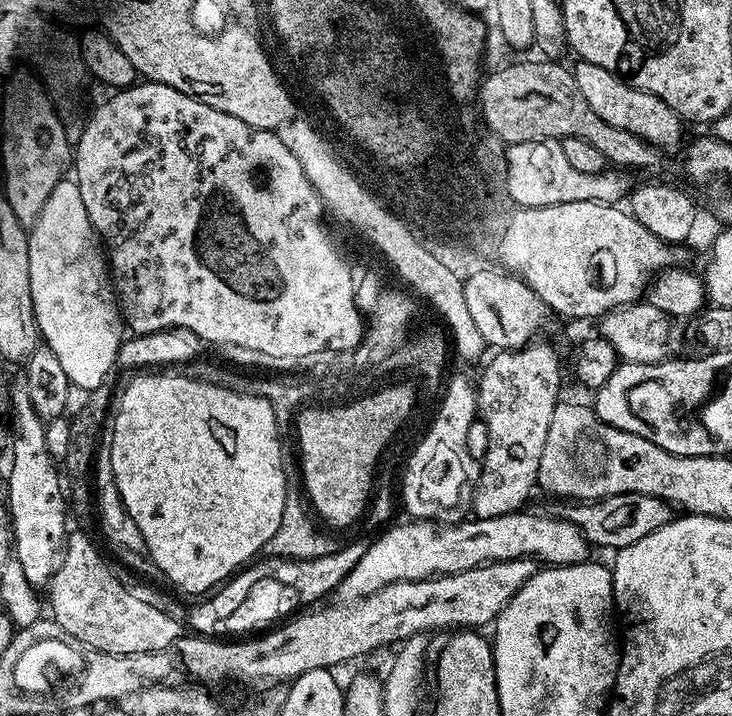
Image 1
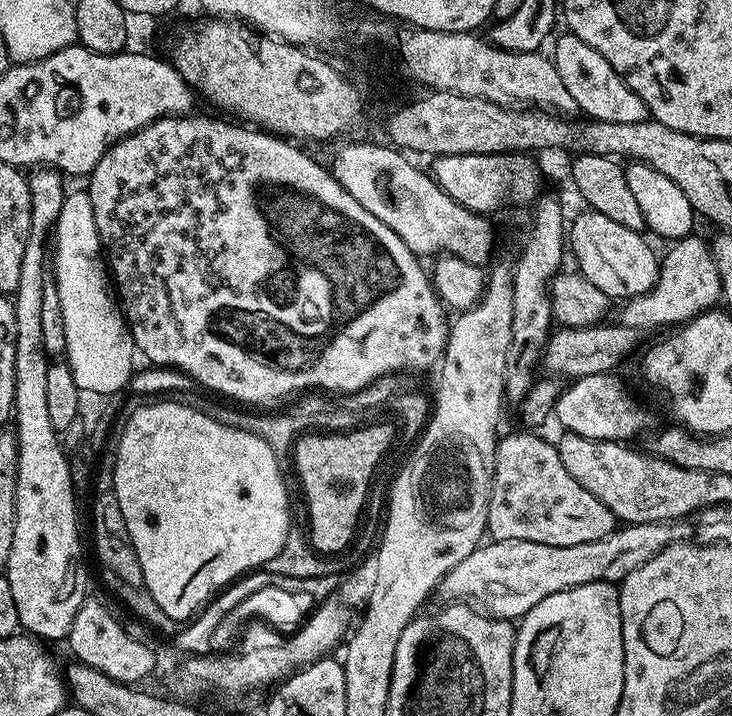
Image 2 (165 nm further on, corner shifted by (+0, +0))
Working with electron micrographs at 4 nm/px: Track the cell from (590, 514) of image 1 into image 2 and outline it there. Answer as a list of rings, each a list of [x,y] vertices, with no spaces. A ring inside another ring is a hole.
[[[519,430],[513,436],[501,435],[496,442],[496,461],[492,471],[492,489],[488,499],[488,531],[492,540],[521,540],[542,542],[546,546],[582,546],[582,542],[598,542],[618,527],[616,515],[590,490],[578,486],[562,466],[560,449],[528,430]]]

